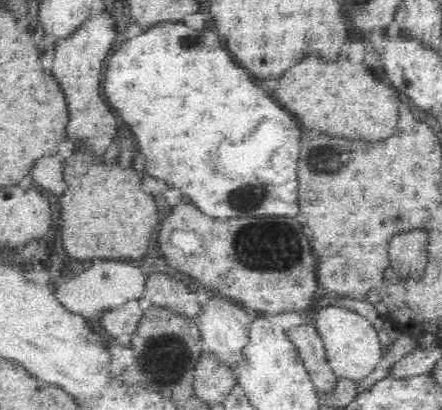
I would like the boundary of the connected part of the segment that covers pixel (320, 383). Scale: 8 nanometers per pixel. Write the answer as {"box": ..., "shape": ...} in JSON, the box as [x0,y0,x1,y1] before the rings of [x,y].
{"box":[286,322,338,394],"shape":[[[306,322],[293,326],[286,333],[298,348],[316,391],[320,394],[333,392],[338,376],[328,363],[323,339],[319,336],[314,323]]]}

